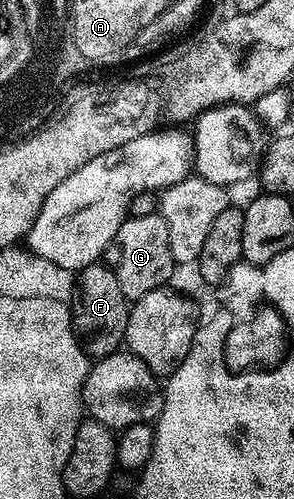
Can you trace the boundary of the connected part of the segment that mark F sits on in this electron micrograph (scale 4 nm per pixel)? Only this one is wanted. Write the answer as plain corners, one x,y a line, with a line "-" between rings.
96,262
80,268
74,281
74,295
69,301
71,327
92,357
107,356
120,351
127,338
129,302
121,294
115,269
107,262

